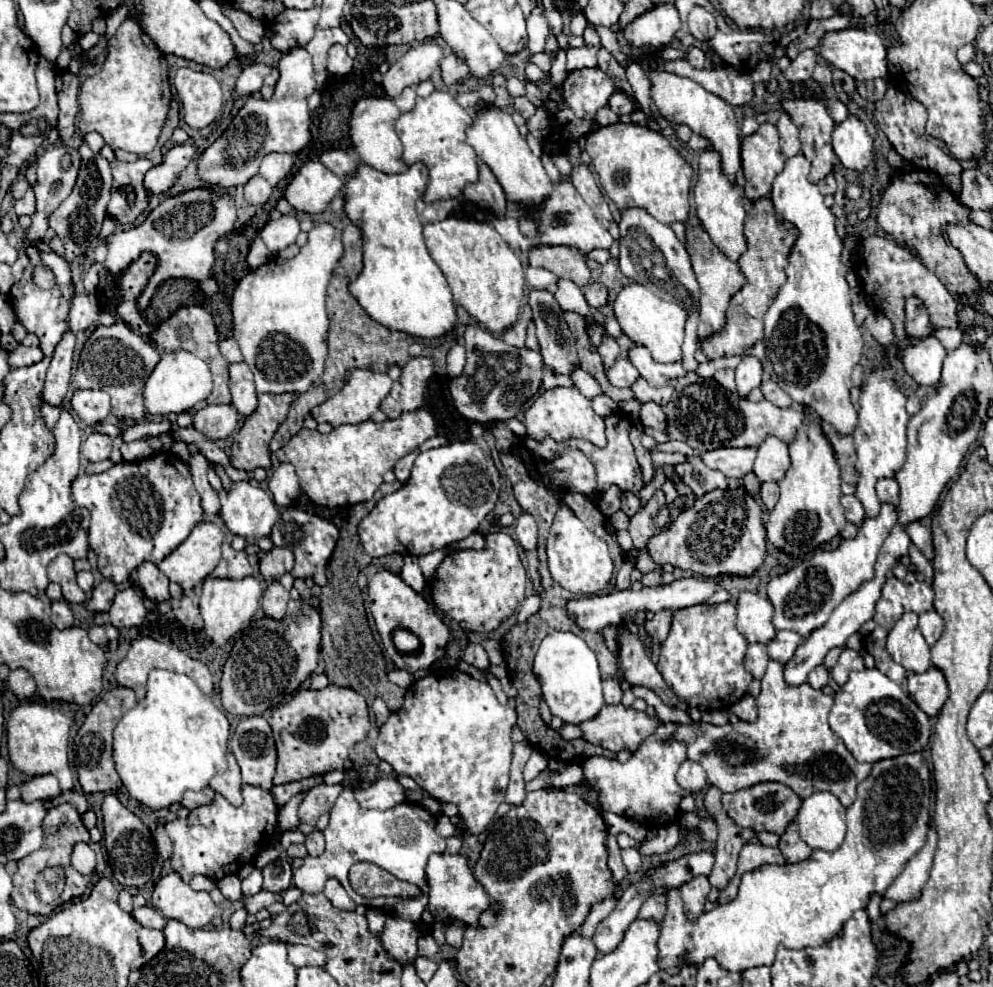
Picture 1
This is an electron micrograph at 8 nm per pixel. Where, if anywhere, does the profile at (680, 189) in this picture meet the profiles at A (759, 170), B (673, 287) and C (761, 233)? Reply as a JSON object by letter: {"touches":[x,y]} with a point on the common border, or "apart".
{"A":"apart","B":{"touches":[648,213]},"C":"apart"}

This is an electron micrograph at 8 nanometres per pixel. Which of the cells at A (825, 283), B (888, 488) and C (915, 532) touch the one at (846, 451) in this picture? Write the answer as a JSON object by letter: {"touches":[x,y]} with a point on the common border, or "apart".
{"A":{"touches":[835,430]},"B":"apart","C":"apart"}

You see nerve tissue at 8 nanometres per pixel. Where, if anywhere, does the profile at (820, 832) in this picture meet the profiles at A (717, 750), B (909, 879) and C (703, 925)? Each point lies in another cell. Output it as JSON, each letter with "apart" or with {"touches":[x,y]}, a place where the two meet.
{"A":{"touches":[830,793]},"B":"apart","C":{"touches":[843,839]}}

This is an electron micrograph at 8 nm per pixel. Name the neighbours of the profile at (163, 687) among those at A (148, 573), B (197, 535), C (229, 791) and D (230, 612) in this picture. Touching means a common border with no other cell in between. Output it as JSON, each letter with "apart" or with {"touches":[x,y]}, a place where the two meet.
{"A":"apart","B":"apart","C":{"touches":[217,775]},"D":"apart"}

